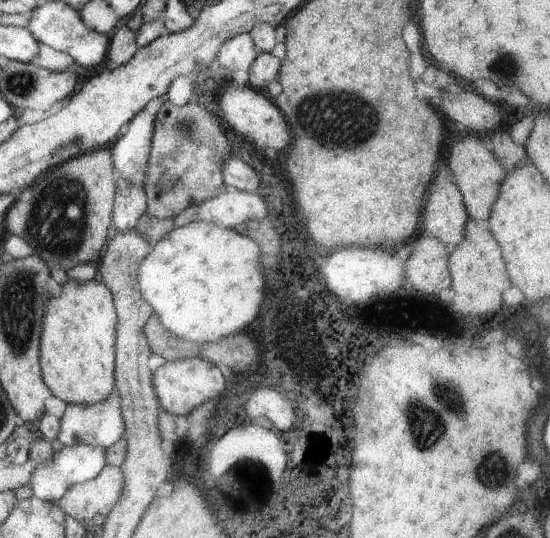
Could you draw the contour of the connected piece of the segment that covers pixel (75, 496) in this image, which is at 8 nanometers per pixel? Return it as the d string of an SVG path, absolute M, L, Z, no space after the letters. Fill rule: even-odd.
M106 465L93 479L70 486L64 496L55 502L65 516L83 522L108 513L120 500L124 490L124 472L121 466Z

